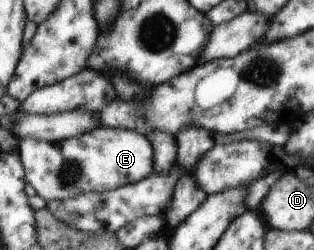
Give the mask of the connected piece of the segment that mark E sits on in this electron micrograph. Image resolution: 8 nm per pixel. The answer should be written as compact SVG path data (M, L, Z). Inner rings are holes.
M99 127L79 137L53 142L23 139L19 141L18 149L27 186L47 202L127 187L154 172L153 147L147 137L121 127Z

